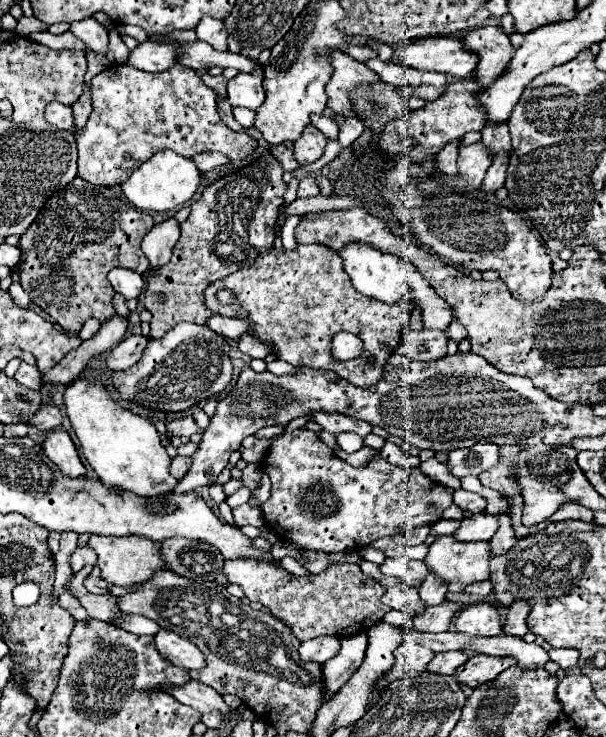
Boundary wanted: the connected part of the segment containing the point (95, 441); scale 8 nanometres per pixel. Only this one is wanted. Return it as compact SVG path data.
M83 378L69 384L65 390L65 406L81 442L83 456L111 492L133 492L143 498L153 498L175 490L177 478L169 472L171 458L167 456L155 426L113 402L97 378Z

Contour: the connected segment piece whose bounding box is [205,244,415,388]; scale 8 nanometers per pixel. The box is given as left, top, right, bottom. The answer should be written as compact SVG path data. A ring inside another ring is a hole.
M299 244L295 252L273 250L259 254L253 266L213 282L205 290L205 304L215 314L235 318L237 308L223 306L217 300L217 290L221 288L233 290L239 308L245 308L249 312L249 332L269 342L279 360L285 360L293 366L333 370L341 378L363 388L369 388L381 380L383 364L387 356L397 348L399 336L407 330L409 316L415 308L409 296L396 305L391 305L359 294L353 288L351 280L347 280L347 272L343 270L343 262L337 252L319 244ZM337 332L357 334L365 344L361 356L347 362L335 362L331 354L331 340ZM367 358L375 358L375 362L369 364Z

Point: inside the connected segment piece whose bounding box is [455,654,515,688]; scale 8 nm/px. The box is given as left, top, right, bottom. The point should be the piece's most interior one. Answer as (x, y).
(480, 669)

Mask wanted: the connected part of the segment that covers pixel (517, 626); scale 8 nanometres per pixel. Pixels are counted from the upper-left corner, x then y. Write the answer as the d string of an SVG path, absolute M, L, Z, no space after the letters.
M515 600L507 608L507 620L505 620L505 632L511 636L525 636L527 634L527 612L529 604L525 600Z

